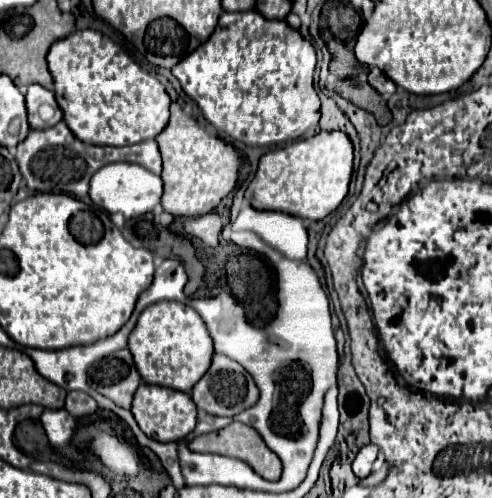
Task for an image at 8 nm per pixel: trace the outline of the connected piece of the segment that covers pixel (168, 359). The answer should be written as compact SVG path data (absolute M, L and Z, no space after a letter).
M180 302L150 304L138 318L128 336L128 350L146 384L166 386L180 392L190 392L196 380L204 376L212 360L212 338L198 312Z

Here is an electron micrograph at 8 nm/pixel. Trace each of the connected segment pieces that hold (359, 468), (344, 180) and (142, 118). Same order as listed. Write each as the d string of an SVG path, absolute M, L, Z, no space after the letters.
M368 444L368 446L360 448L360 452L358 452L358 456L356 456L354 464L352 464L354 474L358 478L366 478L370 474L370 470L372 470L372 464L374 464L376 456L378 456L378 448L374 444Z
M320 132L312 138L270 150L260 158L258 172L246 190L246 200L256 210L284 212L298 218L322 220L340 206L352 178L354 150L344 132Z
M76 30L66 38L56 40L48 50L48 70L54 78L54 96L64 112L66 126L74 136L86 144L96 146L126 146L138 144L148 138L156 138L168 124L170 98L164 86L144 72L118 44L98 30Z

